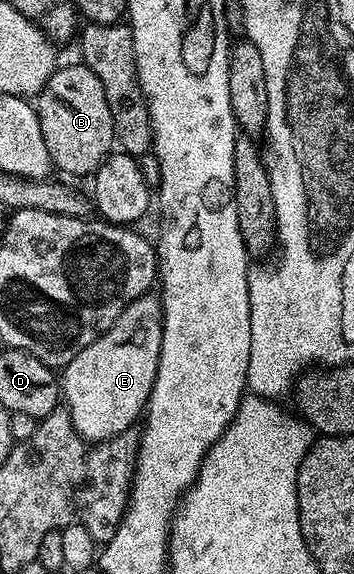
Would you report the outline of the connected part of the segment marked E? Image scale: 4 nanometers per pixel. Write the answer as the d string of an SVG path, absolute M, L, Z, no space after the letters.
M148 292L133 300L100 338L81 348L62 367L62 401L73 428L89 444L107 442L132 429L144 413L157 376L163 339L163 304L153 295Z

